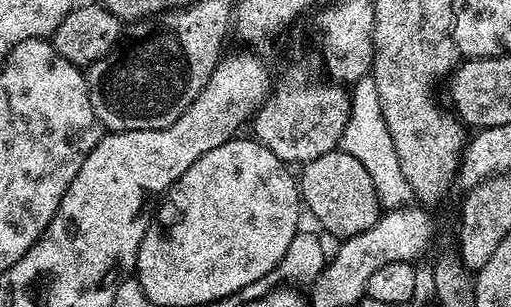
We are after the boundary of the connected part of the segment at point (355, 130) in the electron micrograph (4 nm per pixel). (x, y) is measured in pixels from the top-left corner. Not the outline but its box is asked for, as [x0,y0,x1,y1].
[340,74,412,204]

